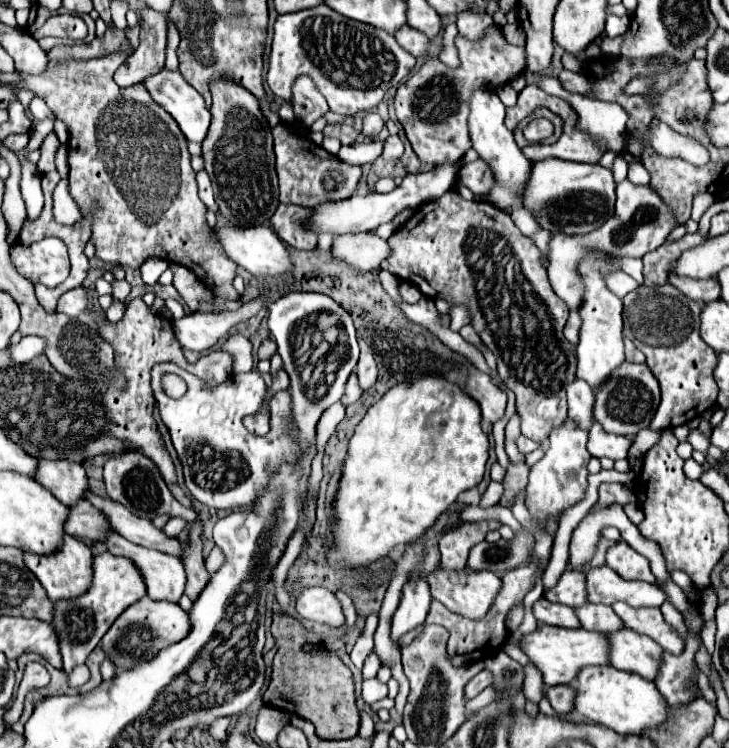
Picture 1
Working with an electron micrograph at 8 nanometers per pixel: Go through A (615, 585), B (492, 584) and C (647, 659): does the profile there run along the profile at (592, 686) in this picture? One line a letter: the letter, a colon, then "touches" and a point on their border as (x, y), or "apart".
A: apart
B: apart
C: touches (631, 672)

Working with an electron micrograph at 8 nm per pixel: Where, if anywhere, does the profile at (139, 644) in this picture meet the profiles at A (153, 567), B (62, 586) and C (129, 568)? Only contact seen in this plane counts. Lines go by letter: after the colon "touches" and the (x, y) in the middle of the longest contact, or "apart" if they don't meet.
A: touches (161, 600)
B: apart
C: touches (118, 616)

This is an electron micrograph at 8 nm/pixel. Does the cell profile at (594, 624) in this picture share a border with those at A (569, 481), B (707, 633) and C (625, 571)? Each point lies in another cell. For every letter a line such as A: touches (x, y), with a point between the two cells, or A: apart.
A: apart
B: apart
C: apart

